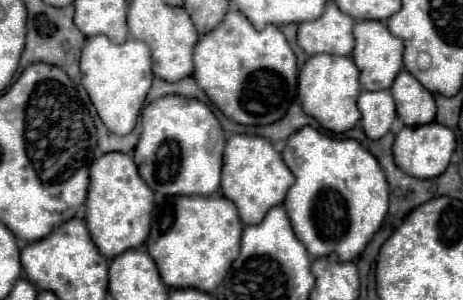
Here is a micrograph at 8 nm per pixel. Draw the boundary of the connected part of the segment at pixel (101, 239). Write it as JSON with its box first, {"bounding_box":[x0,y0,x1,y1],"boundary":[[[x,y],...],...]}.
{"bounding_box":[85,152,153,258],"boundary":[[[109,152],[93,162],[85,222],[95,246],[105,258],[115,258],[129,248],[139,248],[145,244],[151,228],[153,206],[153,190],[145,186],[131,154]]]}

